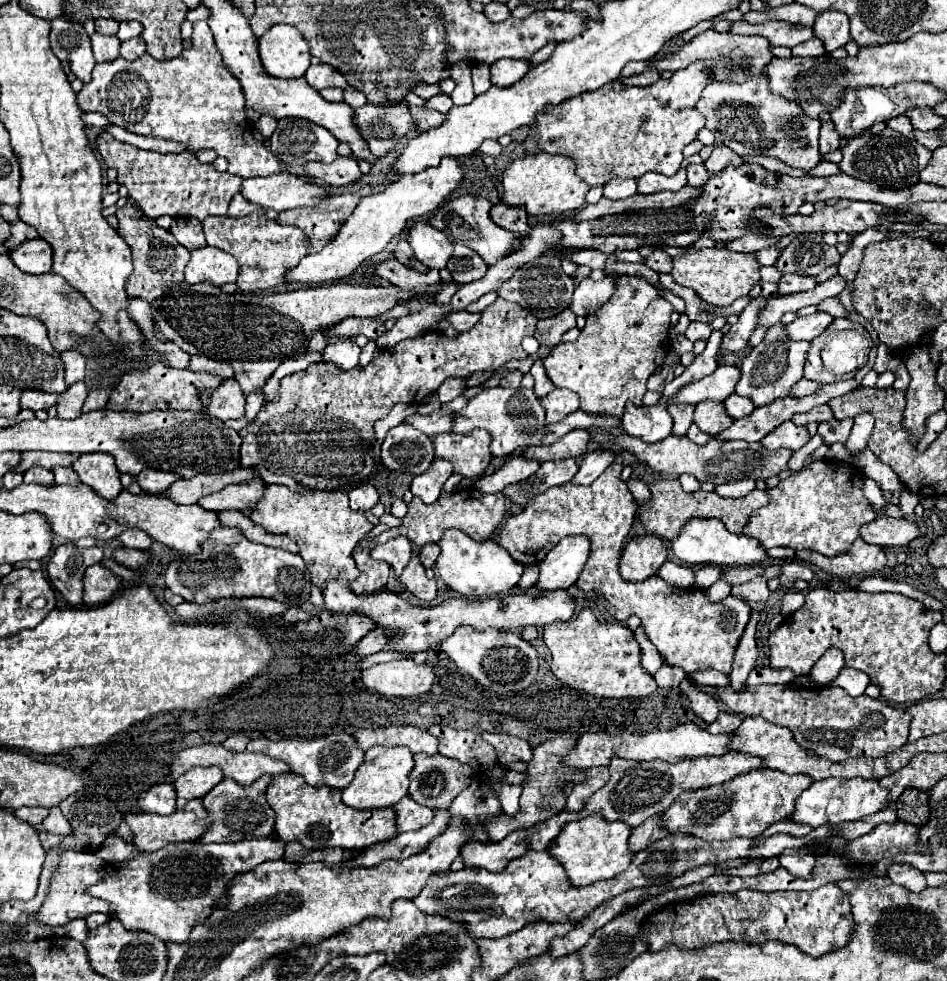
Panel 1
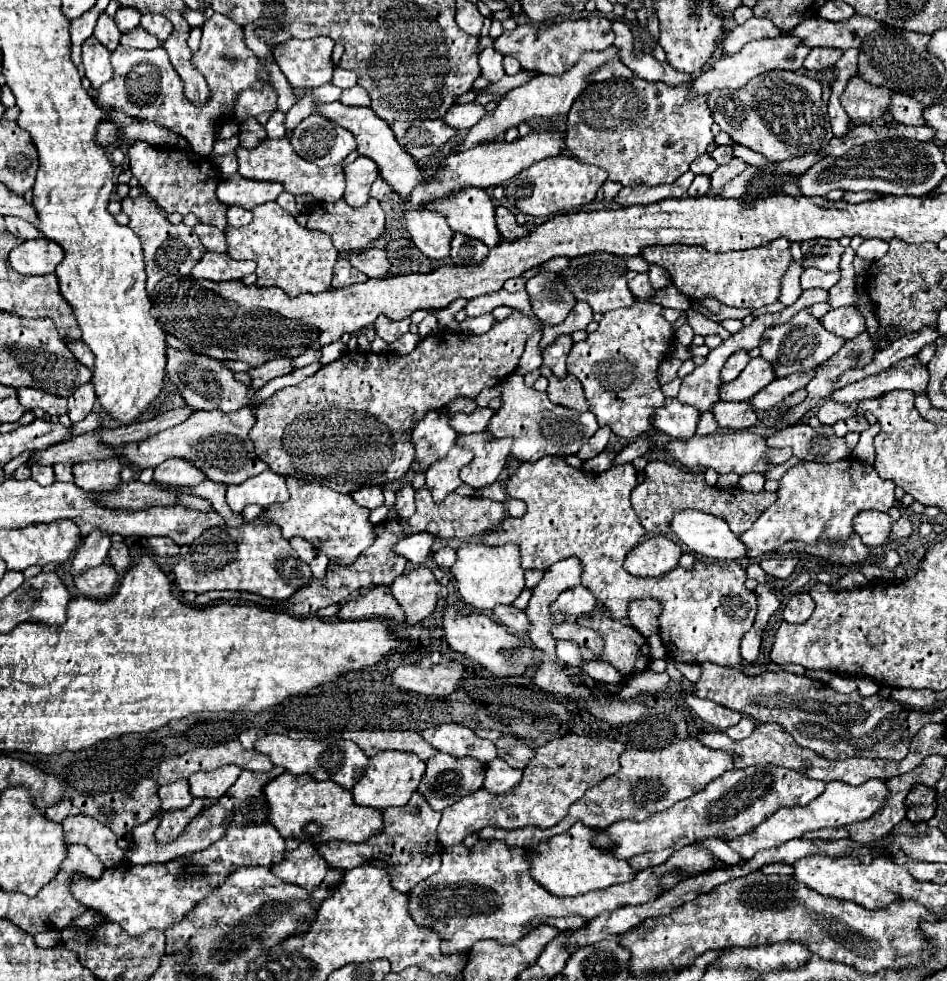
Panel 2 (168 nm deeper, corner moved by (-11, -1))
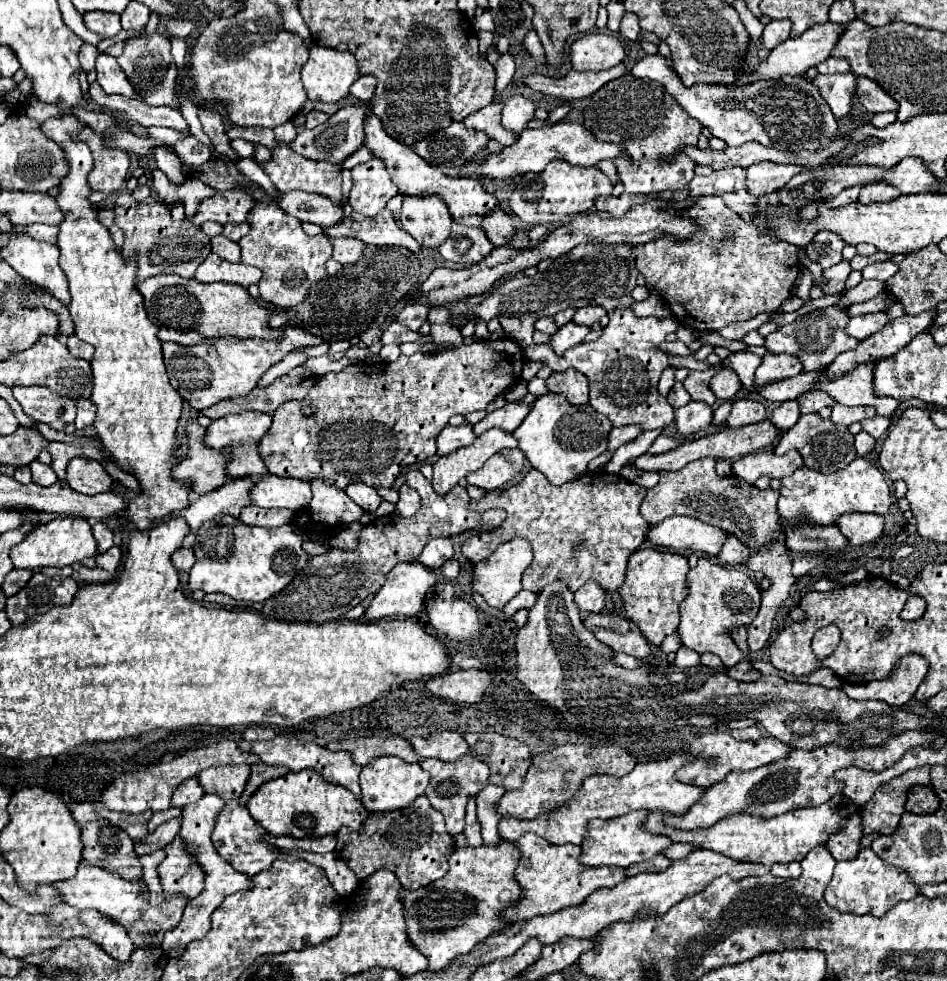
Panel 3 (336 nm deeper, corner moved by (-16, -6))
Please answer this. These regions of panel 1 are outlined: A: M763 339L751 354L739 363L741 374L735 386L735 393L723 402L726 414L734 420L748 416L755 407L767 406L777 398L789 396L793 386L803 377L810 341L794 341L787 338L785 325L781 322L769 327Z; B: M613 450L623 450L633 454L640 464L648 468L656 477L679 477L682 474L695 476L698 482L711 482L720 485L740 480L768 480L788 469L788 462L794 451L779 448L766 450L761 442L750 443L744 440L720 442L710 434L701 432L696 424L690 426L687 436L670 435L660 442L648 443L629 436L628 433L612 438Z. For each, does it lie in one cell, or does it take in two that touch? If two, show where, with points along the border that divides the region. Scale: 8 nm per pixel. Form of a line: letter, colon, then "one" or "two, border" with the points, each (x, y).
A: two, border (734, 393), (746, 395), (755, 406)
B: two, border (686, 436), (698, 444), (707, 442), (712, 438)

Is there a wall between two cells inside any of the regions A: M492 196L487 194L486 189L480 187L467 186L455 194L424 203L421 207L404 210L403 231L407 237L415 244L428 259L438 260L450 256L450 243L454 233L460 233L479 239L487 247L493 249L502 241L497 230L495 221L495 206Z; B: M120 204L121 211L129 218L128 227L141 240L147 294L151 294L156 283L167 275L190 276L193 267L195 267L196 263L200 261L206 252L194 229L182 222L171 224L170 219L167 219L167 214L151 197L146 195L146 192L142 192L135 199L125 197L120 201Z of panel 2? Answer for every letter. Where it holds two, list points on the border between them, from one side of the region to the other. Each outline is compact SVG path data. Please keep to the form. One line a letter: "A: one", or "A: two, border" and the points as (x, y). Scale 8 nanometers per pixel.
A: two, border (421, 206), (440, 212), (454, 232)
B: one

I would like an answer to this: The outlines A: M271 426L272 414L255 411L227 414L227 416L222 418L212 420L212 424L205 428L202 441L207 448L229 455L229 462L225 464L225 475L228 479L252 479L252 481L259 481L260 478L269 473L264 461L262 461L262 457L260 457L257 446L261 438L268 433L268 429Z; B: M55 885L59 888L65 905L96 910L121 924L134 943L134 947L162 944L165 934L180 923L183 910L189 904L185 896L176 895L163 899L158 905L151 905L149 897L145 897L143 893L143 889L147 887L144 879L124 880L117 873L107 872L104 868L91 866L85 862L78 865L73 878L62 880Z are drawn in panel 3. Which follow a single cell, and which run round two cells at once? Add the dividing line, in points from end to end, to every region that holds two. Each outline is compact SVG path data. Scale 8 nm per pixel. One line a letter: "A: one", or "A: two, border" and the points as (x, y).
A: one
B: one

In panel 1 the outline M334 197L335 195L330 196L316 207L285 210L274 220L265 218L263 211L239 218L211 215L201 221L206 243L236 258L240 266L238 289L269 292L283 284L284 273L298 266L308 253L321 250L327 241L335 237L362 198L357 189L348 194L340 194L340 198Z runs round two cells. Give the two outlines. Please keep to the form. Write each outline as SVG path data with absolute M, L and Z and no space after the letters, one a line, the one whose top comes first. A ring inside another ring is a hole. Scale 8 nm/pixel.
M353 189L353 192L348 192L348 194L340 194L340 198L334 197L335 195L330 196L329 199L323 200L316 207L285 210L285 212L279 213L275 220L280 225L295 226L299 230L303 230L304 237L307 239L307 251L309 253L318 252L326 245L327 241L331 241L332 237L335 237L340 226L343 226L347 221L362 198L357 189Z
M257 211L235 218L211 215L201 221L207 245L228 252L238 261L238 289L242 291L269 292L283 284L284 273L298 266L308 255L307 239L303 230L295 226L280 225L265 218L265 212Z

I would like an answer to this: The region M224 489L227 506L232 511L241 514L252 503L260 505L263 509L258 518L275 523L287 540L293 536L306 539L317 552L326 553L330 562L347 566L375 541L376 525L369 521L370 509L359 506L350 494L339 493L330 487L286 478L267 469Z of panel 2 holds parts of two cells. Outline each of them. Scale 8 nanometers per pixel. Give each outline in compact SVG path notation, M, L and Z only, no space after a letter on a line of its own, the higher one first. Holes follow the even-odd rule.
M270 469L244 480L243 483L226 486L224 489L227 506L239 514L252 503L267 508L271 505L285 503L290 497L287 478L284 475L273 473Z
M287 478L290 493L288 501L263 508L261 520L275 523L287 540L293 536L302 537L315 547L317 552L326 553L330 562L347 566L373 545L375 526L370 523L370 509L355 503L350 494L339 493L323 485L306 483L298 478Z

